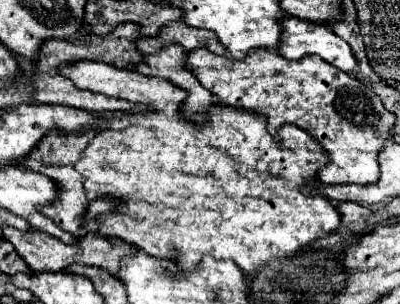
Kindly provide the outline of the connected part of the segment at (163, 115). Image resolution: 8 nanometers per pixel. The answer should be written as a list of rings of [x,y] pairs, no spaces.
[[[79,60],[79,62],[69,62],[69,64],[63,64],[59,66],[57,70],[61,76],[69,78],[71,82],[75,82],[77,88],[81,90],[91,90],[91,92],[99,92],[99,94],[105,94],[105,96],[115,96],[115,98],[123,98],[123,100],[129,100],[133,104],[143,104],[149,108],[149,112],[115,112],[111,114],[111,126],[107,126],[109,130],[87,130],[87,134],[47,134],[47,138],[43,138],[43,142],[39,142],[39,146],[35,146],[35,150],[31,152],[31,158],[27,158],[27,162],[23,162],[23,168],[27,170],[33,170],[33,172],[41,172],[45,174],[47,178],[55,180],[55,184],[59,184],[59,198],[55,198],[55,202],[39,208],[45,216],[49,216],[61,230],[65,232],[71,232],[75,236],[81,236],[83,234],[83,218],[85,218],[85,212],[87,212],[87,206],[89,202],[93,202],[95,198],[101,198],[101,196],[115,196],[119,198],[119,210],[111,210],[111,214],[101,214],[95,224],[99,224],[101,228],[101,234],[103,236],[115,236],[115,238],[121,238],[123,242],[129,242],[141,250],[145,250],[147,254],[151,256],[165,256],[169,250],[177,250],[177,266],[179,270],[183,272],[189,272],[189,270],[195,270],[199,260],[203,258],[203,254],[211,254],[213,258],[231,258],[241,270],[245,272],[255,272],[257,268],[261,268],[261,264],[265,262],[271,262],[271,260],[287,260],[291,258],[293,254],[297,254],[303,246],[307,246],[311,240],[315,238],[323,238],[323,236],[329,236],[331,230],[335,230],[339,226],[339,212],[331,206],[331,202],[325,198],[325,196],[319,196],[319,194],[311,194],[311,196],[303,196],[301,194],[301,184],[309,186],[309,184],[317,184],[315,180],[315,174],[321,166],[327,164],[327,154],[325,150],[321,148],[321,144],[311,138],[305,130],[297,128],[297,126],[281,126],[279,128],[279,134],[277,138],[273,134],[269,134],[267,130],[267,120],[261,116],[261,114],[255,114],[251,110],[241,110],[241,108],[231,108],[231,106],[225,106],[225,104],[215,104],[211,106],[211,112],[207,112],[207,122],[205,124],[195,124],[191,120],[187,120],[185,116],[179,114],[179,108],[181,104],[185,102],[187,98],[187,92],[177,88],[175,84],[171,84],[169,80],[165,78],[153,78],[153,76],[143,76],[135,70],[121,70],[121,68],[115,68],[115,66],[109,66],[109,64],[103,64],[103,62],[91,62],[91,60]]]

